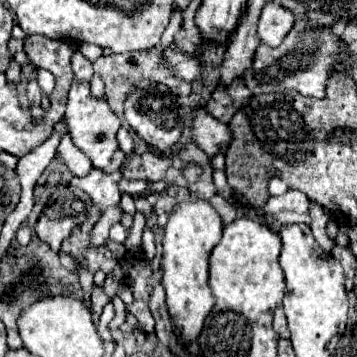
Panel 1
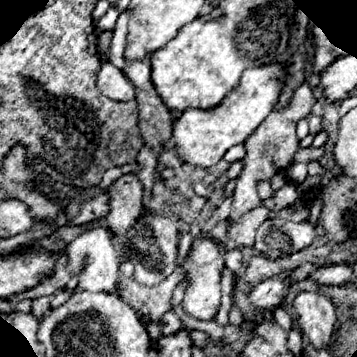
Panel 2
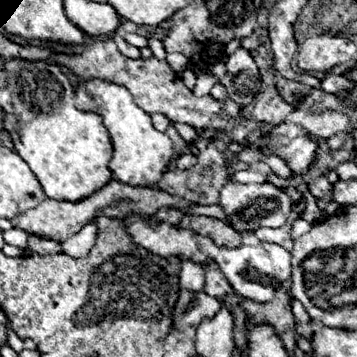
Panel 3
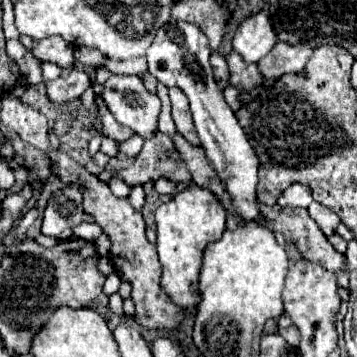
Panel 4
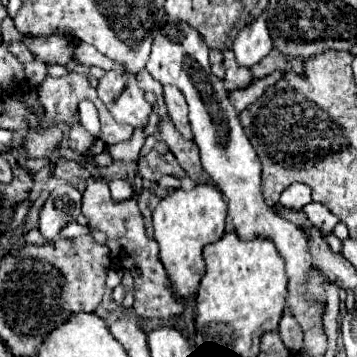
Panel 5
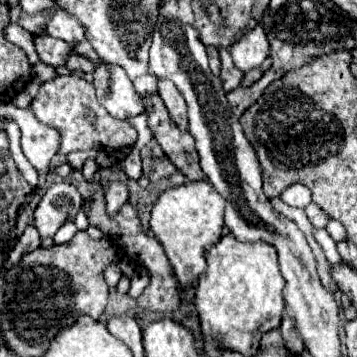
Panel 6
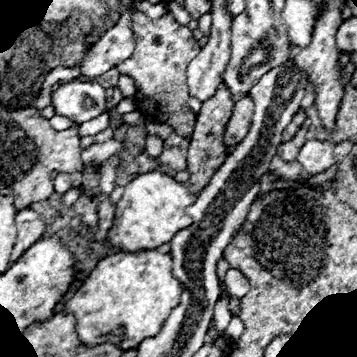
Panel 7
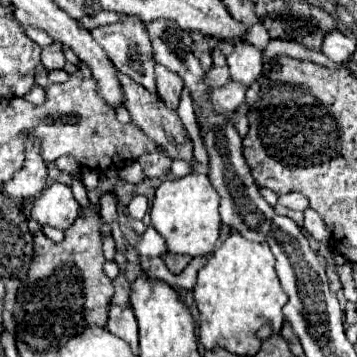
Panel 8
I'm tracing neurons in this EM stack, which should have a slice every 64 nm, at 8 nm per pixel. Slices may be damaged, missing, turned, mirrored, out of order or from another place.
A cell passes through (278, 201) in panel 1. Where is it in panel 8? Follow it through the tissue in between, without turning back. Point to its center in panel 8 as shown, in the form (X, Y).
(292, 201)

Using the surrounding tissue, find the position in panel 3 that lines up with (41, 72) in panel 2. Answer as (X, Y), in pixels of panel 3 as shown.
(65, 311)

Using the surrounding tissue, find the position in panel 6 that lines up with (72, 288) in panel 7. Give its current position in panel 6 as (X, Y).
(197, 330)

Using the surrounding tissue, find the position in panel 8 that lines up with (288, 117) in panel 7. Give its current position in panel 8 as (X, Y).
(199, 55)

